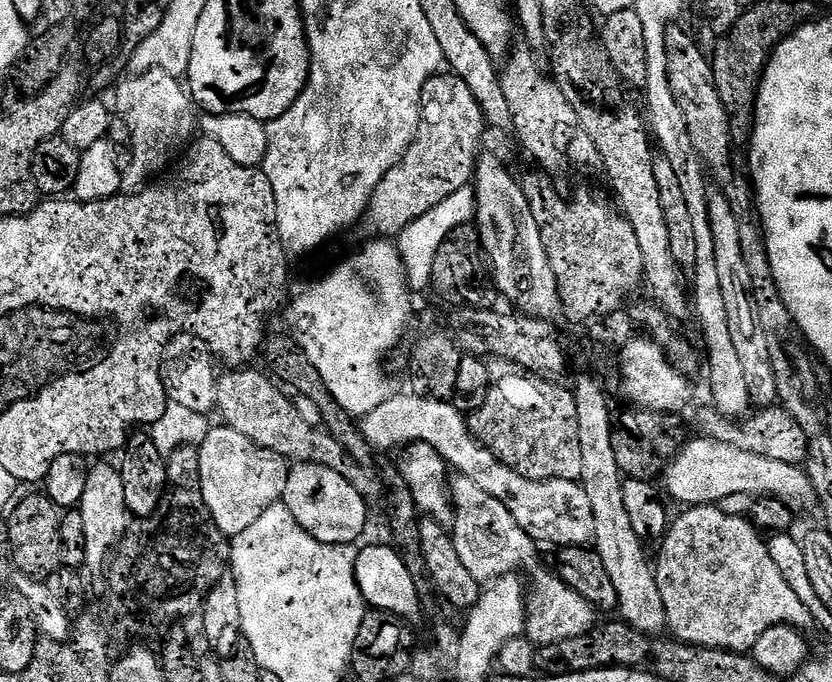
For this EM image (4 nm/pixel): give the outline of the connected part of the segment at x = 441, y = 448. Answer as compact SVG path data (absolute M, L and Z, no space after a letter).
M403 392L361 417L359 427L368 445L375 451L394 450L420 442L430 446L445 460L448 456L448 436L459 436L464 431L462 414L454 404L416 392Z

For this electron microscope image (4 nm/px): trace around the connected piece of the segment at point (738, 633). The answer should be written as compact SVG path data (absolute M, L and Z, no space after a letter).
M697 504L695 507L685 507L684 513L680 517L671 521L668 531L662 540L659 541L660 553L654 556L655 576L658 584L658 591L665 606L665 618L667 620L667 631L672 631L677 641L685 644L696 644L700 648L724 648L727 652L747 653L752 650L762 634L770 630L776 624L789 624L793 626L803 626L809 623L809 615L806 606L798 600L797 594L790 588L786 579L782 576L782 571L774 564L774 559L768 553L768 546L765 537L758 531L752 520L743 515L732 515L723 507L711 504Z

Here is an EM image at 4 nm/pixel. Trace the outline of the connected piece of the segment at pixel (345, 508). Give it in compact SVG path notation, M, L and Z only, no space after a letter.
M306 464L291 465L282 502L287 506L299 526L318 542L326 544L355 544L359 541L367 522L368 505L358 491L338 473L326 474L328 482L308 482Z

